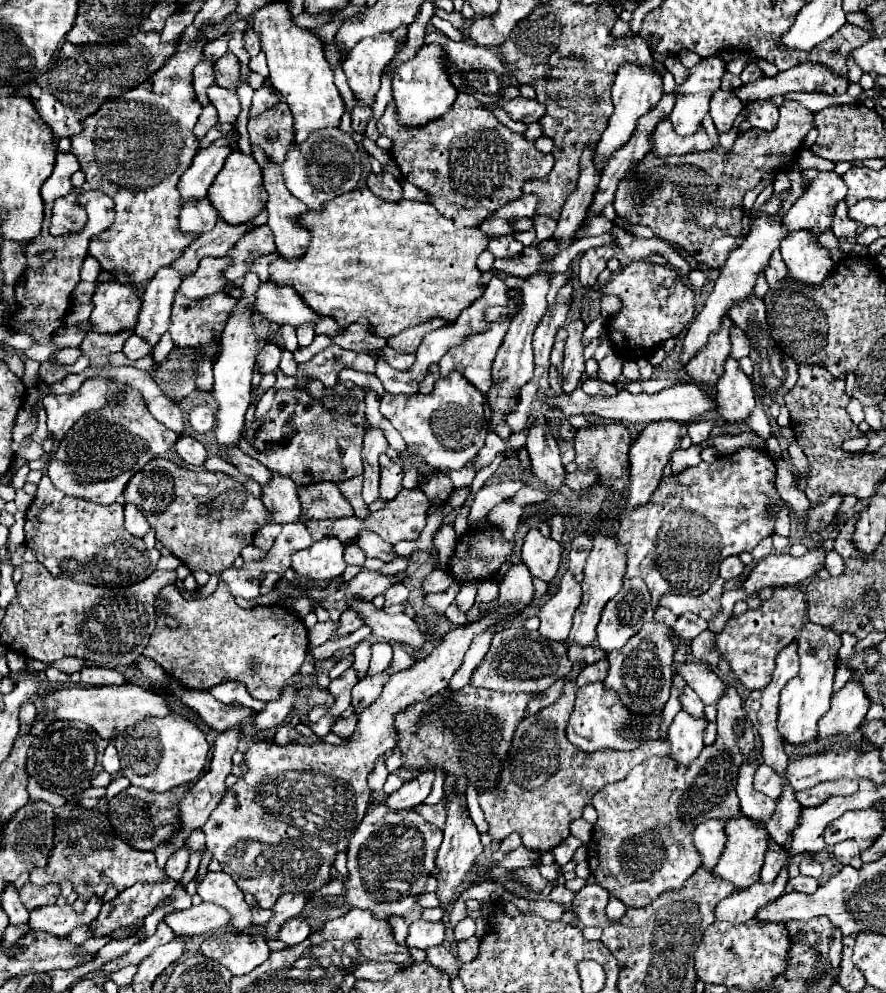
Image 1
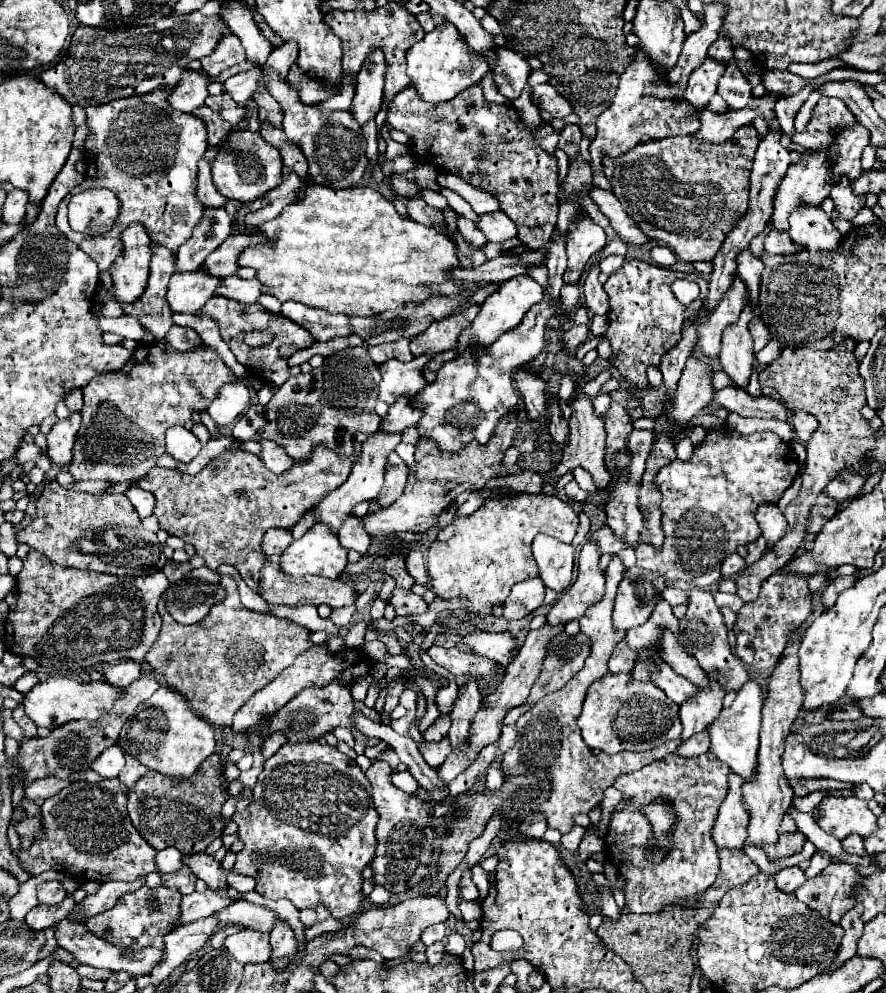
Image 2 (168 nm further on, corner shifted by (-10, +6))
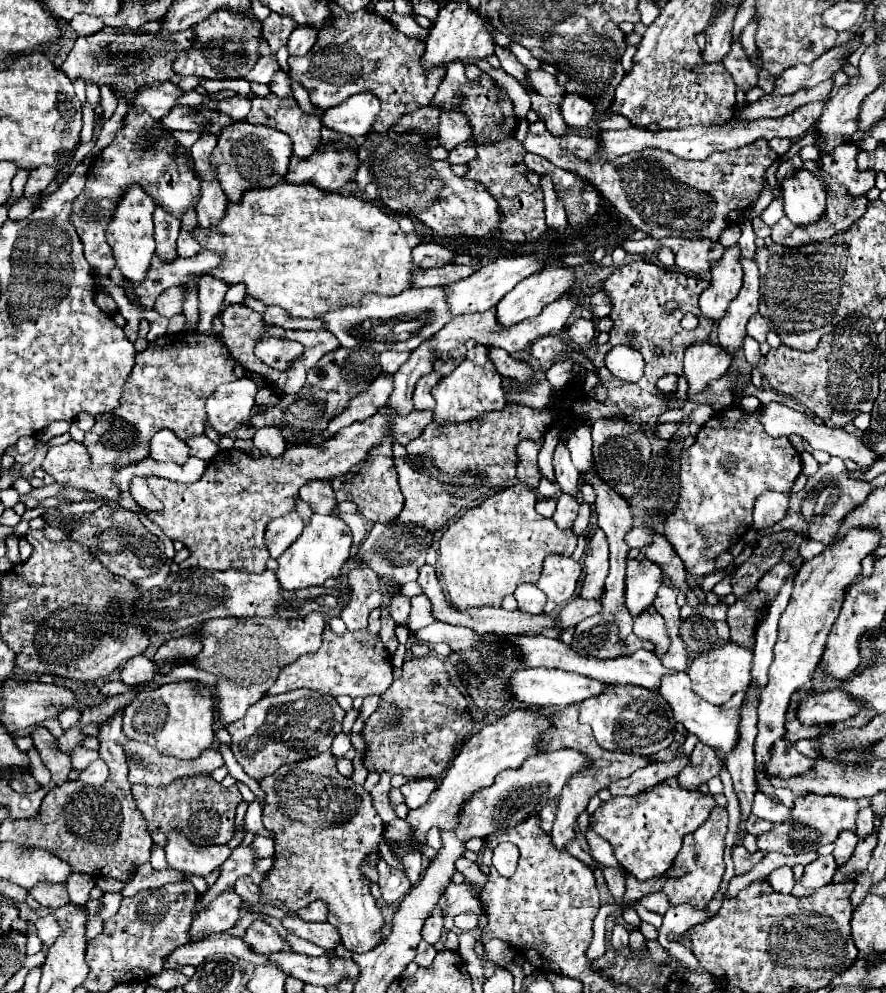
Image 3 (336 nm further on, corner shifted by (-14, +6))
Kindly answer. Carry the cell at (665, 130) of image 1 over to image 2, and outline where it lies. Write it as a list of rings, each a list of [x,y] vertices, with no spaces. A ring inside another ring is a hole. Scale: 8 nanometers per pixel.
[[[765,92],[765,96],[752,96],[743,110],[729,110],[725,114],[701,110],[699,112],[701,130],[695,134],[695,138],[705,138],[707,142],[721,144],[727,142],[741,126],[751,124],[757,116],[761,116],[767,124],[771,124],[775,120],[774,102],[779,98],[783,98],[781,92]]]

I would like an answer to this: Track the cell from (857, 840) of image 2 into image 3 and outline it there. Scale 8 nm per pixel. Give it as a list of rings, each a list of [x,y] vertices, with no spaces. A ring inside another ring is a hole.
[[[845,830],[843,834],[839,834],[839,838],[835,840],[835,850],[833,850],[833,856],[835,856],[835,862],[839,866],[843,866],[851,854],[855,852],[855,844],[859,842],[859,836],[855,832],[849,832]]]

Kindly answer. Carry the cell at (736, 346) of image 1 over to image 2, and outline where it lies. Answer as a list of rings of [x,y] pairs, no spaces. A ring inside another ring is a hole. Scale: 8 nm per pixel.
[[[755,316],[755,318],[749,322],[749,332],[751,332],[753,342],[755,342],[755,346],[753,346],[753,350],[755,350],[755,352],[759,352],[759,350],[769,342],[769,338],[771,338],[771,334],[769,334],[767,326],[761,322],[761,318],[759,318],[759,316]]]

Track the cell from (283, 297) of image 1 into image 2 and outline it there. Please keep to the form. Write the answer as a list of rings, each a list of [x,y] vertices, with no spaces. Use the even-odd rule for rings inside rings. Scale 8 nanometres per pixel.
[[[229,276],[229,278],[223,278],[221,280],[221,284],[217,286],[215,294],[217,296],[223,296],[223,298],[233,298],[237,302],[255,304],[257,298],[263,292],[261,292],[261,286],[259,286],[259,280],[257,278],[253,278],[253,280],[241,280],[237,276]]]

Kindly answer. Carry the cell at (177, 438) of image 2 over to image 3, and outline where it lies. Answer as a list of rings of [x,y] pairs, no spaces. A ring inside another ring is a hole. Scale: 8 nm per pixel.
[[[159,430],[151,438],[149,456],[157,462],[169,462],[171,460],[175,464],[185,464],[189,460],[189,446],[177,434],[171,434],[171,430]]]

